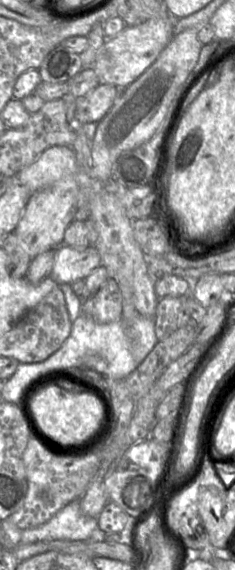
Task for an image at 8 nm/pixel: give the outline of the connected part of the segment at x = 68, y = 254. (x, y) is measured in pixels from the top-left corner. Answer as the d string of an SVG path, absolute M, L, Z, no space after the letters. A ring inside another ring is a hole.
M61 245L55 249L54 264L50 277L58 284L71 284L85 279L94 269L101 266L101 258L95 245L83 250Z

